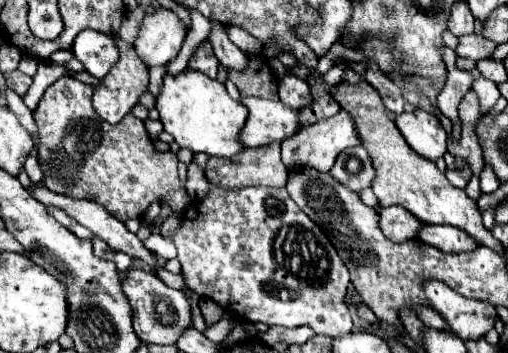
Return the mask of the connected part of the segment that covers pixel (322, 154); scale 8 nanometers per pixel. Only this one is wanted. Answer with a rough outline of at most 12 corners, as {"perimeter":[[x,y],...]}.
{"perimeter":[[338,112],[282,142],[288,172],[328,172],[360,144],[352,118]]}

